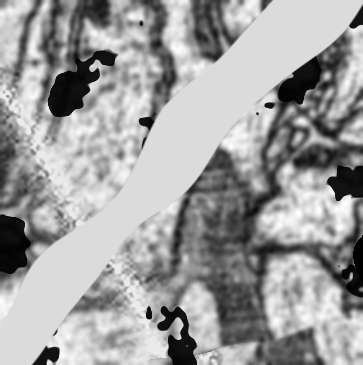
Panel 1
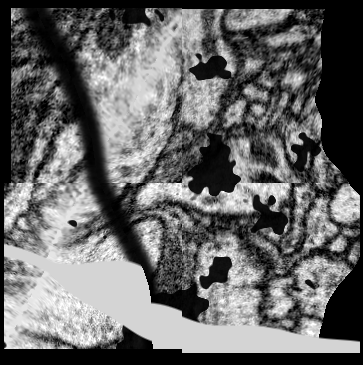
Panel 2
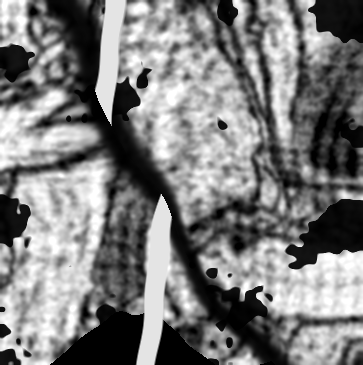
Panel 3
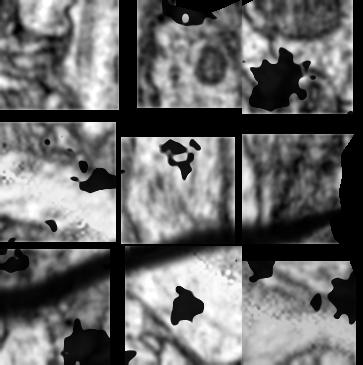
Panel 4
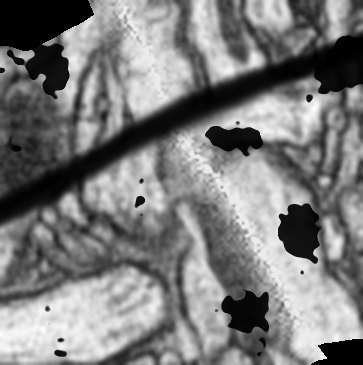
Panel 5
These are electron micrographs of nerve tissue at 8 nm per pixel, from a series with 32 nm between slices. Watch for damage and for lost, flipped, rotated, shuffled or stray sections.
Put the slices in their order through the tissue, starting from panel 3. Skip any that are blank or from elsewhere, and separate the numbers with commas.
3, 1, 5, 2, 4

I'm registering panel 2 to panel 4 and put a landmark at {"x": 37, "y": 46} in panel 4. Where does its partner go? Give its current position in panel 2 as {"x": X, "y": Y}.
{"x": 262, "y": 37}

